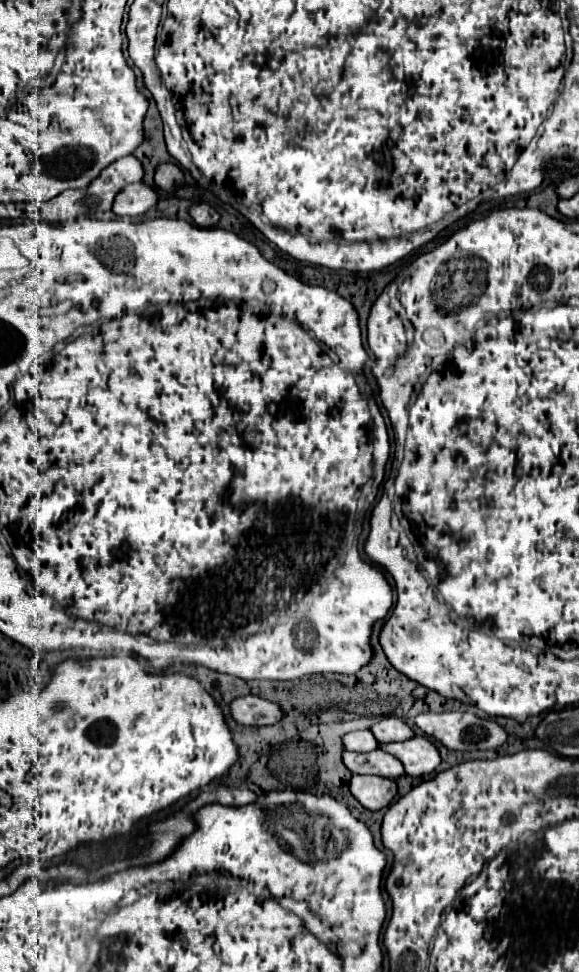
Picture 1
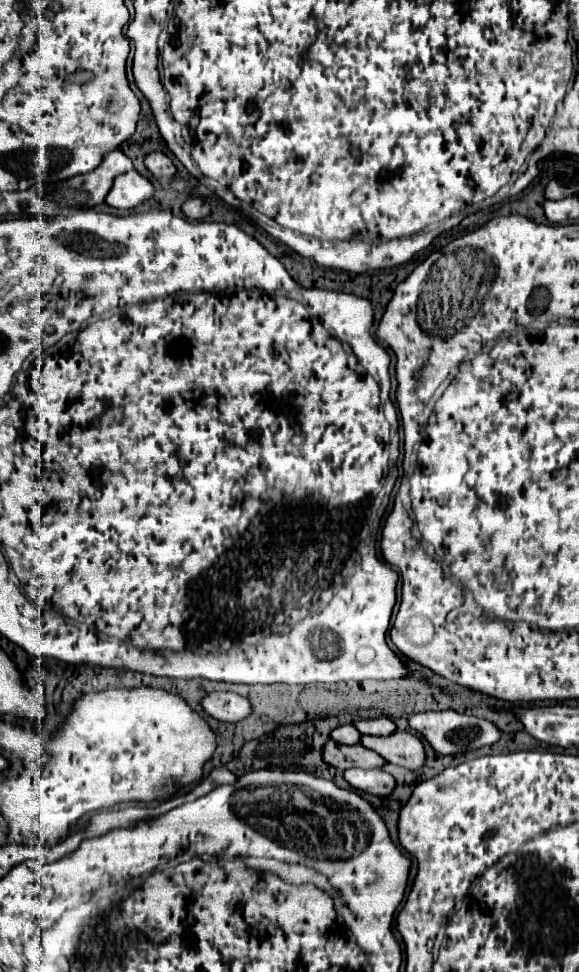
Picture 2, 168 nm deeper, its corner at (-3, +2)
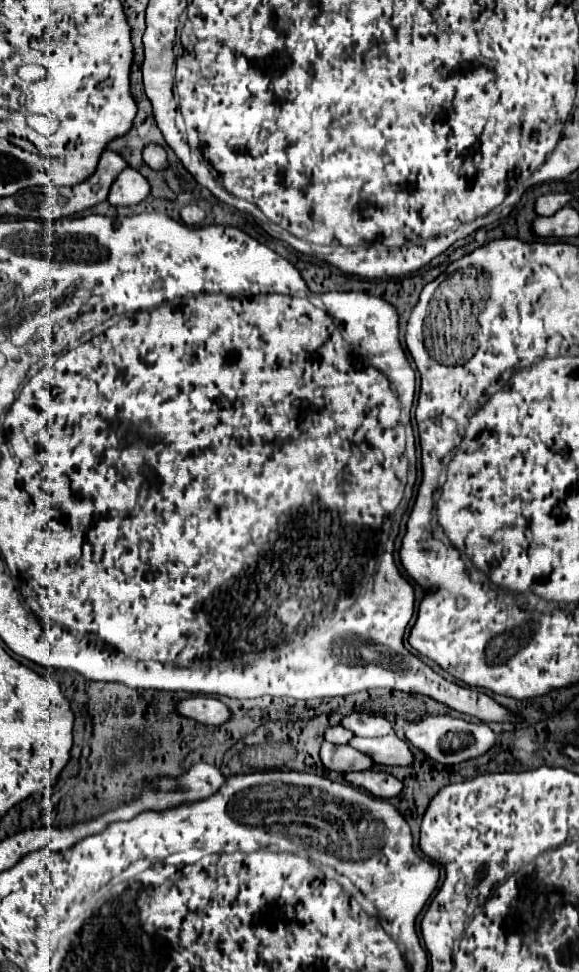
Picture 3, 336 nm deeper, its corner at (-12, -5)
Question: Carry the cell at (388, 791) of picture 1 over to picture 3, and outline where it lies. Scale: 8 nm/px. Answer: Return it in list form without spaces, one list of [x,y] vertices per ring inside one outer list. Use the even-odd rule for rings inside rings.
[[[373,769],[349,771],[349,773],[343,773],[343,777],[345,777],[347,783],[361,787],[361,789],[369,791],[371,795],[379,797],[379,799],[397,797],[403,789],[403,783],[399,779],[395,779],[391,773],[385,773],[385,771],[373,771]]]

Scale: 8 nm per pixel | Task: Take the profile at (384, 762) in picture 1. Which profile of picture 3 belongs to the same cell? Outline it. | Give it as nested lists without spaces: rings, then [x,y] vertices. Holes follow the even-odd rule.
[[[323,743],[321,745],[321,763],[331,769],[331,771],[365,771],[373,767],[373,761],[363,755],[361,751],[349,747],[349,745],[333,745],[333,743]]]

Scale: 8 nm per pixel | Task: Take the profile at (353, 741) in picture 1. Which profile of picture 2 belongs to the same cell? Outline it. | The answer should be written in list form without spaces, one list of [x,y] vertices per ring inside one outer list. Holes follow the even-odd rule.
[[[350,724],[350,726],[338,726],[336,730],[332,730],[330,738],[336,740],[336,742],[340,742],[340,744],[358,744],[360,738],[362,738],[362,734],[358,732],[356,726]]]

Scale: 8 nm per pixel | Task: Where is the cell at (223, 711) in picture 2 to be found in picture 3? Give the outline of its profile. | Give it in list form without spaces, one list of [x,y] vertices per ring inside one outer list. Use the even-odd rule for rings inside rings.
[[[189,697],[177,703],[177,713],[205,725],[221,725],[229,719],[229,707],[215,697]]]

